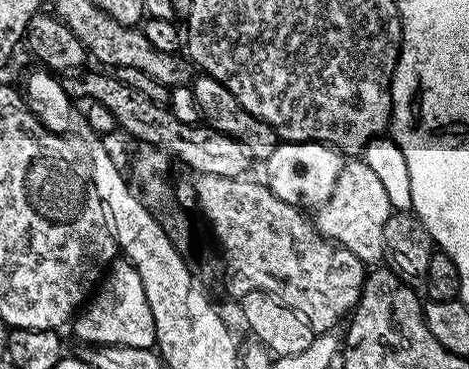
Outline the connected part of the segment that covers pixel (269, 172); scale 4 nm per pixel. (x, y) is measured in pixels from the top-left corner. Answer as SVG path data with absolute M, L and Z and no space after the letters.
M320 141L279 142L272 155L265 158L266 183L278 198L302 209L324 207L335 190L336 179L345 165L343 154Z

